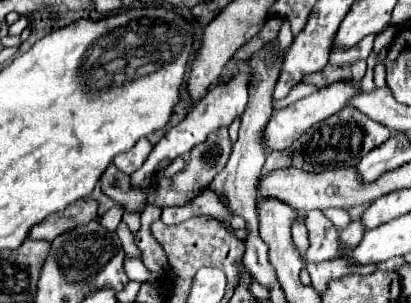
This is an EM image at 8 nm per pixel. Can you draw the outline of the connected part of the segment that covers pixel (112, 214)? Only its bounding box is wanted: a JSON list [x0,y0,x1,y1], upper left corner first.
[100,205,124,231]

